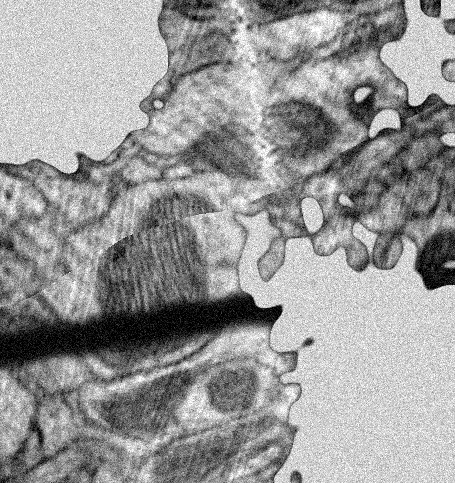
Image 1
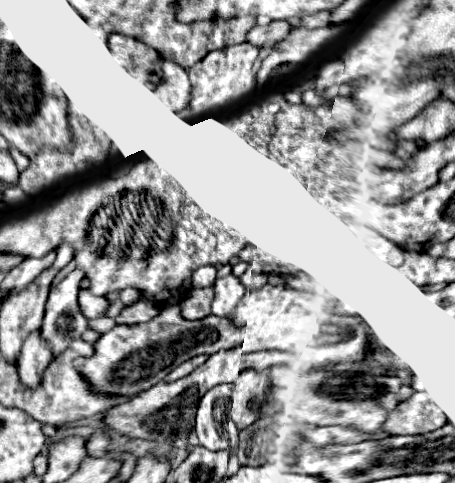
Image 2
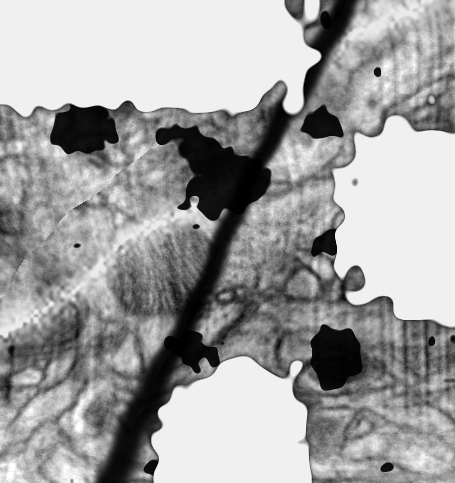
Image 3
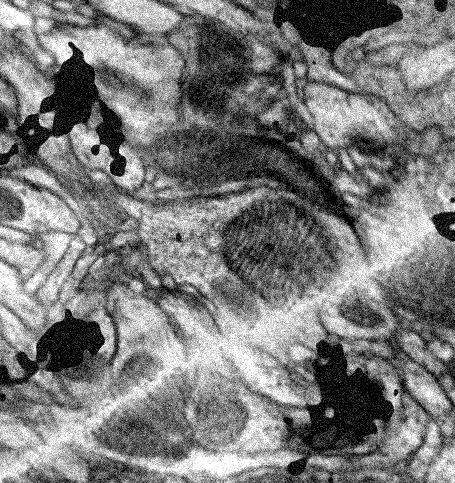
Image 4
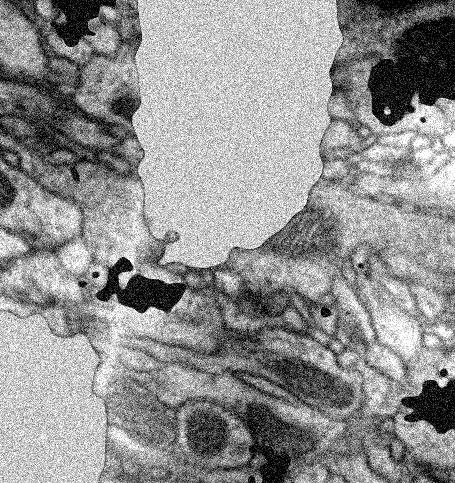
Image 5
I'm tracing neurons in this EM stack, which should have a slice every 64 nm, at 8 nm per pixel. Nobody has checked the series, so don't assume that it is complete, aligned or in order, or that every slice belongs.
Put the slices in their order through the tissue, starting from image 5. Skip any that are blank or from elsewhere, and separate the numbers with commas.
5, 2, 1, 3, 4

